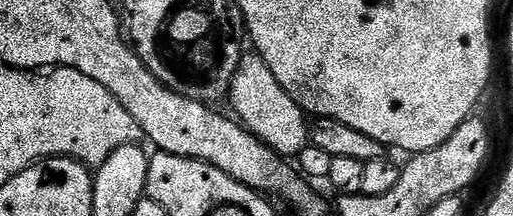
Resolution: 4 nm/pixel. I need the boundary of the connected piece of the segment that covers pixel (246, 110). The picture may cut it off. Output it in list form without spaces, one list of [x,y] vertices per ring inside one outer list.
[[[245,52],[241,55],[241,63],[229,85],[228,105],[233,105],[232,113],[236,121],[250,130],[260,142],[280,154],[286,160],[293,160],[301,153],[301,149],[310,145],[309,123],[301,105],[284,90],[275,80],[271,68],[256,52]]]

